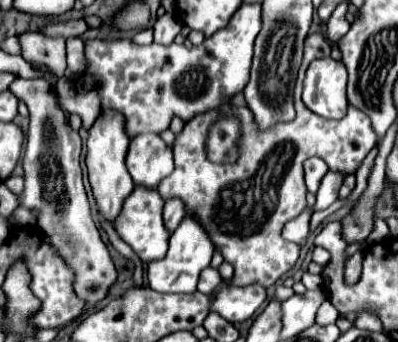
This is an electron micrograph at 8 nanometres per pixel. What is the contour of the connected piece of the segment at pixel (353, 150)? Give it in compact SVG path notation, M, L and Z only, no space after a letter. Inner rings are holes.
M312 33L306 37L304 59L294 87L294 121L272 125L270 129L258 129L258 125L254 125L254 115L246 107L230 107L230 111L226 111L242 121L244 135L240 141L240 159L236 163L218 165L206 159L206 133L210 123L216 121L214 113L194 117L174 141L176 167L172 175L158 185L158 193L164 199L180 197L186 203L186 213L198 217L216 249L234 265L234 277L228 285L258 283L262 287L270 287L294 267L300 245L282 239L282 227L306 207L302 163L308 157L316 155L324 159L330 171L354 173L370 149L378 143L370 117L366 117L366 113L360 109L354 109L354 105L348 105L348 113L342 119L330 121L318 117L302 103L300 93L306 67L310 61L330 55L330 49L332 45L322 33ZM242 219L246 221L246 231L242 231Z

